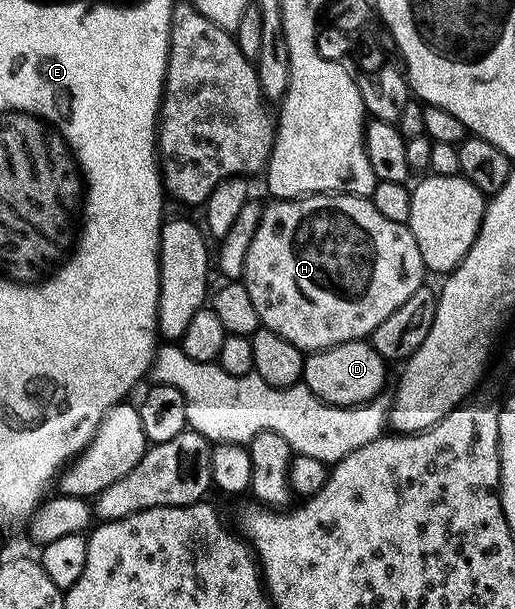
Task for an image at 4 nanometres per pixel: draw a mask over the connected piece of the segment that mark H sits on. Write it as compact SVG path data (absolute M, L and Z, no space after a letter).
M308 193L305 197L285 197L272 200L270 203L272 205L267 203L262 206L260 225L256 229L256 234L253 235L252 242L249 243L241 280L247 286L250 297L253 298L253 307L257 307L260 326L281 335L281 339L289 339L289 343L293 343L298 349L304 351L332 349L335 345L346 341L370 338L377 323L393 315L393 311L397 311L397 307L401 307L401 303L405 303L405 299L409 299L413 291L417 291L424 285L423 260L421 251L417 251L417 239L413 239L411 226L393 223L393 219L385 219L385 215L377 211L377 207L370 199L348 193Z

